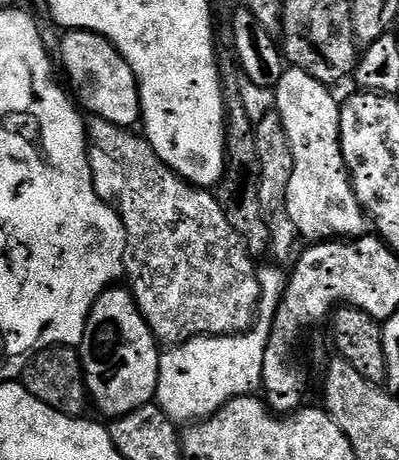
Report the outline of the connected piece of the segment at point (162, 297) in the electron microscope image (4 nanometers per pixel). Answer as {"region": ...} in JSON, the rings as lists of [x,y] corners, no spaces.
{"region":[[[93,117],[88,122],[87,148],[95,191],[102,201],[115,202],[125,228],[123,262],[129,276],[127,288],[158,342],[172,347],[193,337],[246,332],[254,324],[253,316],[261,301],[261,281],[245,240],[230,215],[220,209],[214,194],[190,185],[173,169],[168,169],[144,136],[137,134],[136,137],[128,128],[107,123],[102,117]]]}

